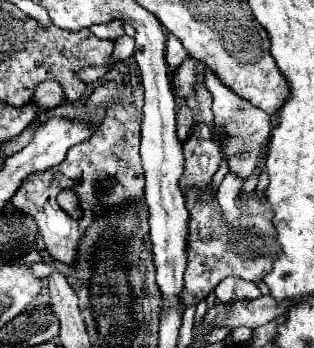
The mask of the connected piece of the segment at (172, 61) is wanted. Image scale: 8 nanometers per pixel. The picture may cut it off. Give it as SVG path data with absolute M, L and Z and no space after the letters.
M172 34L167 36L166 61L172 70L175 70L187 57L183 45Z

